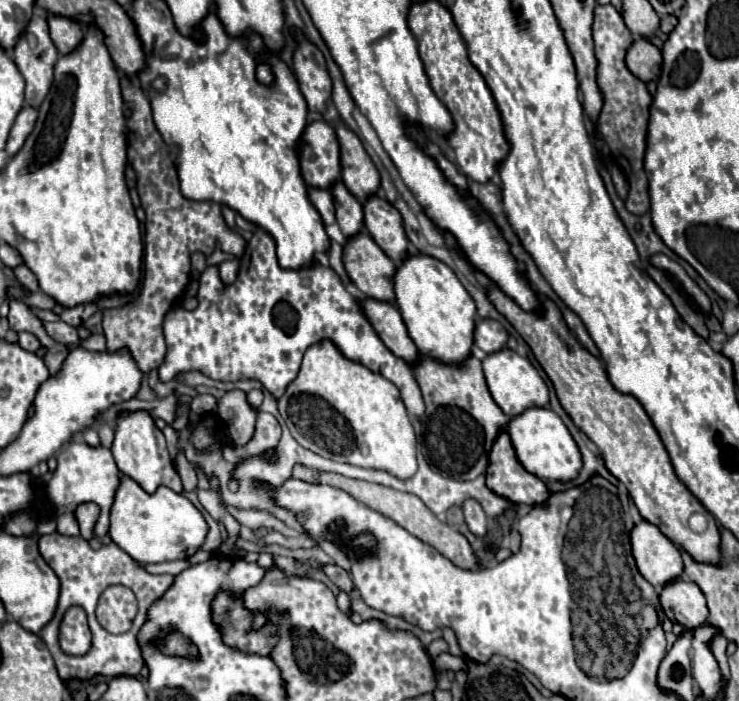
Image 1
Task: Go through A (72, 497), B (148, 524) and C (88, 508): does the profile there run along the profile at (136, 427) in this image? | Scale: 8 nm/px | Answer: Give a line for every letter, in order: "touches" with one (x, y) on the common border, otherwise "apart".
A: touches (115, 462)
B: touches (147, 491)
C: apart

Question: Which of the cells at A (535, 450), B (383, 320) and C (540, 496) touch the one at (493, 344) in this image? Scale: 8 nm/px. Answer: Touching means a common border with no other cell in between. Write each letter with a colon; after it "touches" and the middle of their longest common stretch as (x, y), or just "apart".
A: apart
B: apart
C: apart

